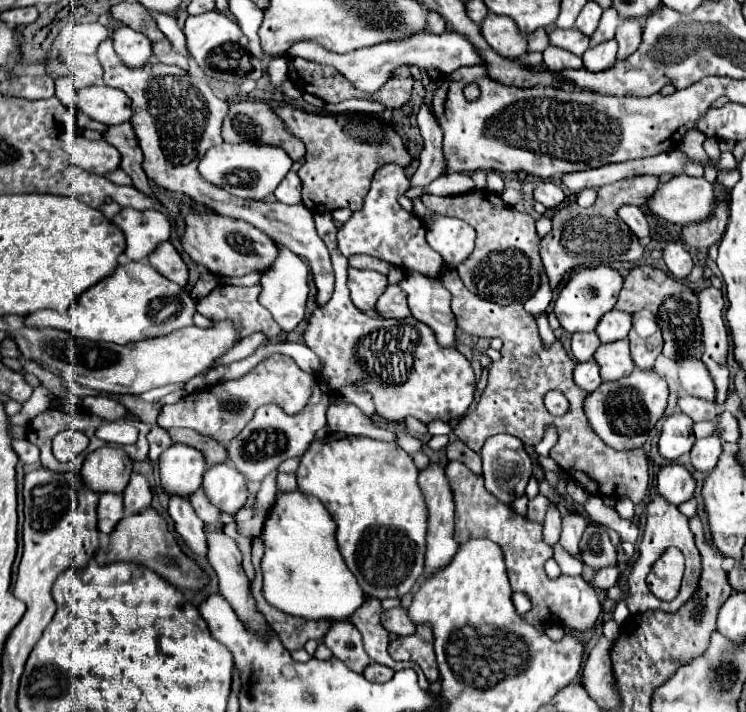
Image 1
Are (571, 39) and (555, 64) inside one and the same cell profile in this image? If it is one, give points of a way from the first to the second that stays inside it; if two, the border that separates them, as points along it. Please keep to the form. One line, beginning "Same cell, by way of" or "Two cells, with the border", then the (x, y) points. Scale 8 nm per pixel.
Two cells, with the border (550, 45), (556, 46), (557, 48), (562, 48), (563, 50), (567, 50), (567, 52), (570, 52), (571, 54), (576, 54), (577, 56), (582, 57)

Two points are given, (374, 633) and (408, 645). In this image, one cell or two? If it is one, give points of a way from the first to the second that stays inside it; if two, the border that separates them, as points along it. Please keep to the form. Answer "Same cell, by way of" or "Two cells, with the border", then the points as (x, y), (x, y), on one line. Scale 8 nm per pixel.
Two cells, with the border (391, 641), (388, 647), (390, 657), (398, 661), (416, 662), (430, 683)

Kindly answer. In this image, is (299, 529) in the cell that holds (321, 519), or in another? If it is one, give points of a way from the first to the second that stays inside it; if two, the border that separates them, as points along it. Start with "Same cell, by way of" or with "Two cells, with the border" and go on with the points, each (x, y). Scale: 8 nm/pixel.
Same cell, by way of (310, 530)

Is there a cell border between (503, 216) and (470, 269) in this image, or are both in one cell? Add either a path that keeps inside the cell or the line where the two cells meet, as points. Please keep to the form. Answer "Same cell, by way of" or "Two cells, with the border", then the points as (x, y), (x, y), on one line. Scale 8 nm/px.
Same cell, by way of (481, 254)

